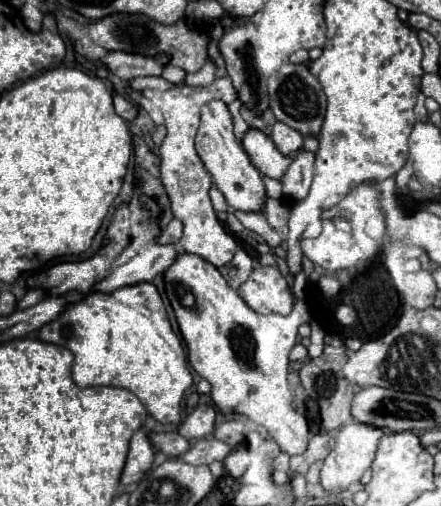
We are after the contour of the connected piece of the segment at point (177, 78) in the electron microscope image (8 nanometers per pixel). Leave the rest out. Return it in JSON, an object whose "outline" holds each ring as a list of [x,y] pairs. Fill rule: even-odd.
{"outline":[[[166,65],[162,77],[175,86],[184,86],[186,71],[178,69],[176,65]]]}

